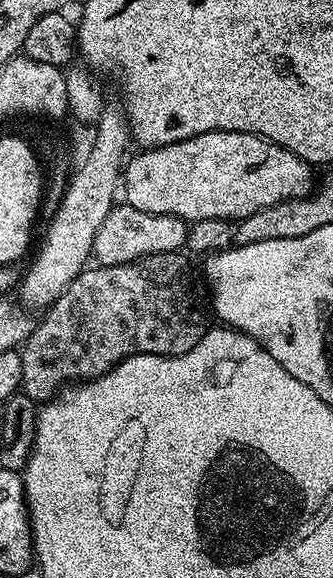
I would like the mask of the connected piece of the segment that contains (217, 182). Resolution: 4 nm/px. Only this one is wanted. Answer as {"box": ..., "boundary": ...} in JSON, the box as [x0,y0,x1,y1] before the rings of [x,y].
{"box":[122,130,314,224],"boundary":[[[215,130],[181,142],[172,142],[168,146],[148,148],[140,153],[144,154],[138,155],[133,162],[131,159],[122,174],[122,194],[128,197],[125,199],[140,210],[149,210],[152,214],[172,214],[189,224],[208,224],[216,218],[243,220],[270,204],[291,198],[305,198],[314,190],[313,167],[309,161],[289,150],[287,145],[271,142],[269,138],[261,138],[258,134]]]}

